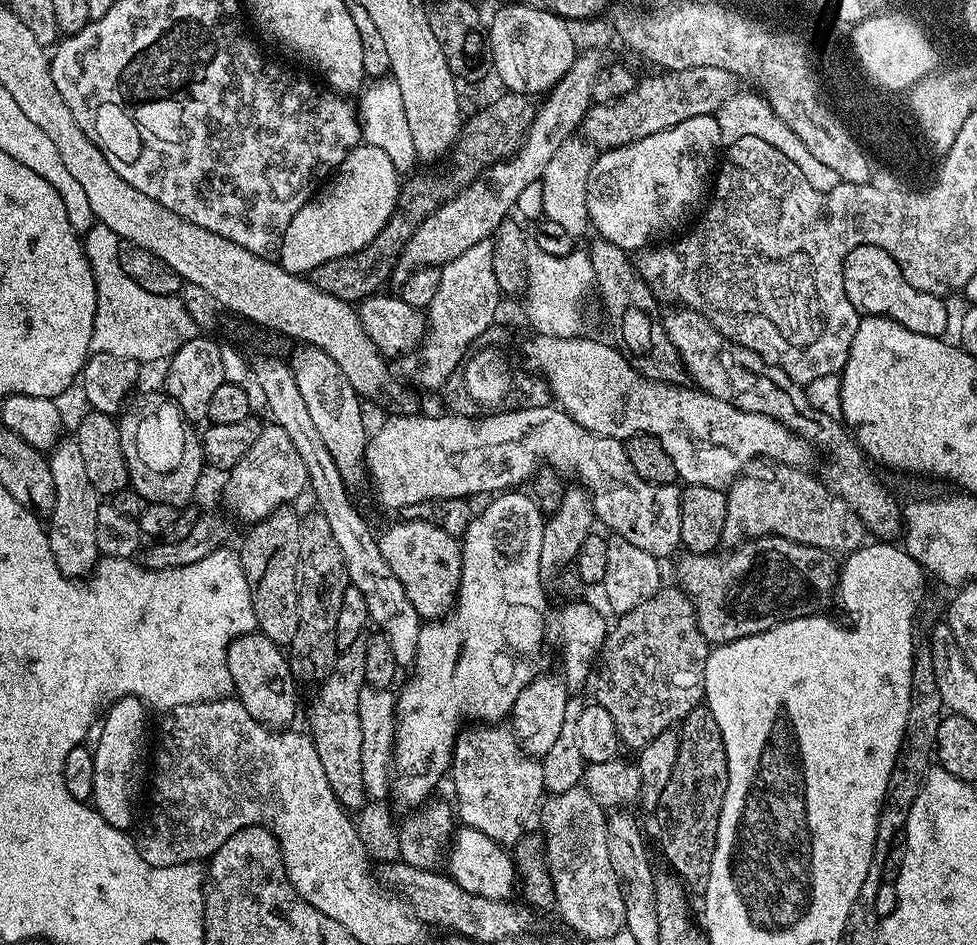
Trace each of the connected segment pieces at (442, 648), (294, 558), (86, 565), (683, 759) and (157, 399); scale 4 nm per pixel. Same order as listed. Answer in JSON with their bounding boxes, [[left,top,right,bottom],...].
[[391,490,548,806],[238,506,301,648],[46,438,102,578],[654,706,728,894],[118,391,206,509]]

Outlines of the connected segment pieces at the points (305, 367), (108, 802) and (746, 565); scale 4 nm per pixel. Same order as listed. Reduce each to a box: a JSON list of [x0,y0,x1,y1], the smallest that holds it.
[[290,346,370,482],[90,696,150,830],[675,536,838,646]]

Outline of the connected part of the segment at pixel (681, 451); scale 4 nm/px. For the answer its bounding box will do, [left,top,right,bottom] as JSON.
[524,335,814,489]

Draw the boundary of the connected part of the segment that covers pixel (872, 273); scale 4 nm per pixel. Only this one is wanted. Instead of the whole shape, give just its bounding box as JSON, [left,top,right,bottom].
[842,244,948,337]

